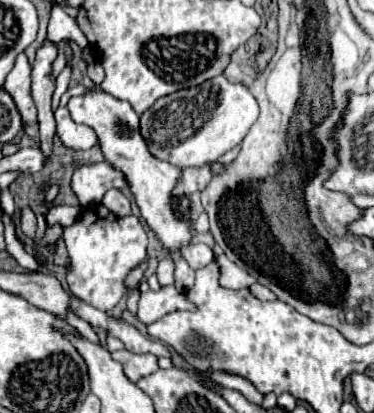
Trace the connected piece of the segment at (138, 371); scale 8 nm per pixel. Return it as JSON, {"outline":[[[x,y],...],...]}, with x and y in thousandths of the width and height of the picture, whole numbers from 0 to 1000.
{"outline":[[[340,845],[329,850],[307,850],[302,855],[302,869],[318,874],[334,893],[334,908],[350,918],[350,923],[372,923],[377,913],[393,913],[404,903],[414,903],[425,893],[420,884],[420,864],[404,860],[404,855],[382,855],[382,860],[361,860]]]}

